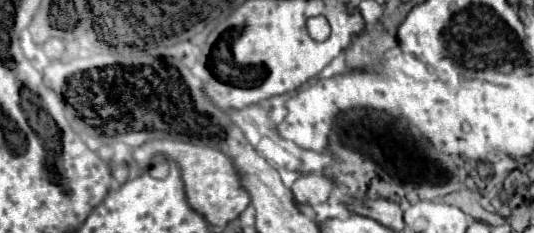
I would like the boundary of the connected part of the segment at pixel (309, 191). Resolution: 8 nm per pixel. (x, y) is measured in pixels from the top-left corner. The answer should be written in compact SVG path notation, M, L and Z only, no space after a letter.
M307 173L301 175L293 183L293 195L297 203L307 203L307 205L319 205L329 199L329 193L333 189L333 179L329 179L323 173Z

